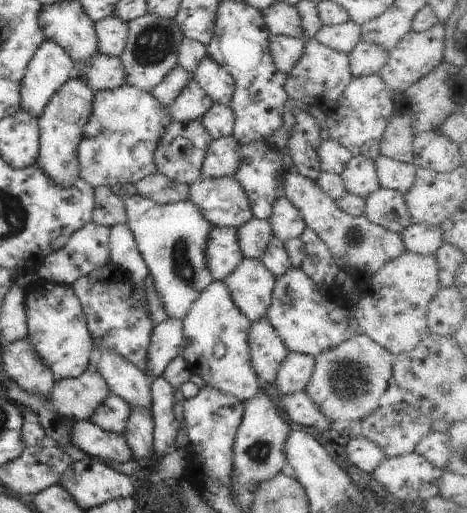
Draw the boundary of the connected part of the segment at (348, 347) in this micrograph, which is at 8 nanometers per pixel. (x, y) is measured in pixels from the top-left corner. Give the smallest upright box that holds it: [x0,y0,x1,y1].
[303,334,394,422]

